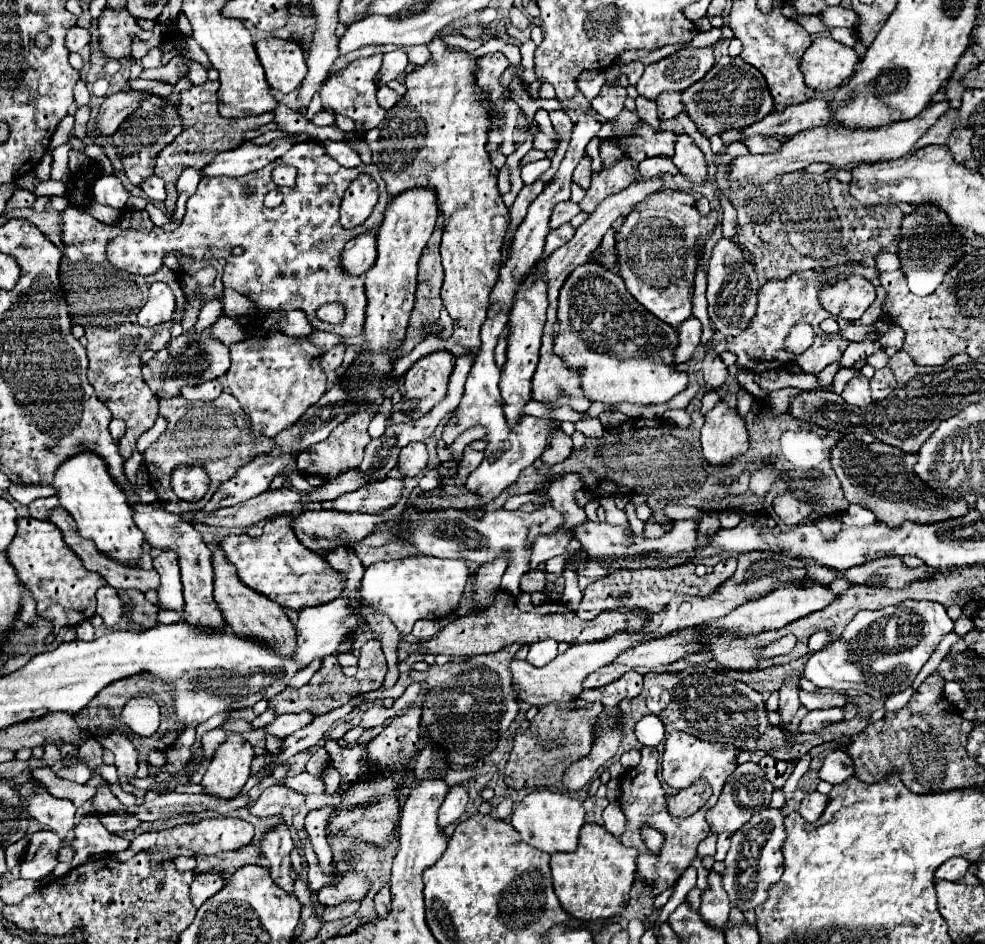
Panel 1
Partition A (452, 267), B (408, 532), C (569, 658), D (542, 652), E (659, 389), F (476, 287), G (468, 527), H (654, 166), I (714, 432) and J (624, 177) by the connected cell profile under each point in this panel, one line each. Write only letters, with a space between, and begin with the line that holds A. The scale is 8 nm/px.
A F
B G
C
D
E
H
I
J

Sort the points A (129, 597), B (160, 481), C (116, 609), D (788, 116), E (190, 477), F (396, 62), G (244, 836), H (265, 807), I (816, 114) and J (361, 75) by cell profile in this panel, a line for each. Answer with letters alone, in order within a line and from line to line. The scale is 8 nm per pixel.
A
B
C
D I
E
F
G
H
J

